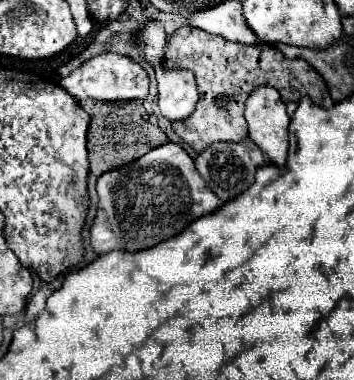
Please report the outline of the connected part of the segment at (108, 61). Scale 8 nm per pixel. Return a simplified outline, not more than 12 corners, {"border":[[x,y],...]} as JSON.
{"border":[[101,53],[59,85],[75,99],[145,99],[149,75]]}

